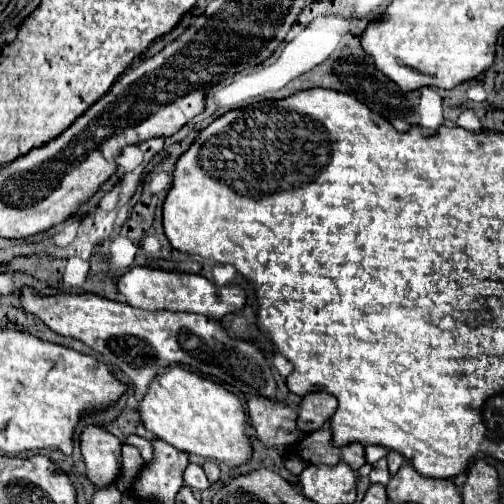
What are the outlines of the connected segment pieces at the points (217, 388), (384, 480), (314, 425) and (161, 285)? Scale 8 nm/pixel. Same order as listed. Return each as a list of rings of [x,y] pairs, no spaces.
[[[172,364],[172,368],[164,368],[154,376],[136,412],[146,430],[182,452],[226,464],[242,464],[250,458],[252,448],[244,430],[246,412],[240,400],[224,386],[184,370],[180,364]]]
[[[386,458],[378,460],[374,466],[372,466],[372,472],[370,472],[370,482],[372,484],[388,484],[390,480],[390,472],[388,472],[388,466],[386,466]]]
[[[310,392],[302,396],[298,410],[298,430],[312,432],[322,428],[322,424],[336,410],[336,400],[328,392]]]
[[[134,266],[122,278],[116,280],[116,290],[118,298],[122,302],[128,302],[136,308],[144,310],[180,310],[180,312],[196,312],[204,314],[208,318],[222,318],[226,314],[238,312],[244,302],[246,294],[238,286],[218,286],[210,284],[200,274],[186,274],[186,272],[168,272],[168,270],[158,270],[150,266]]]

